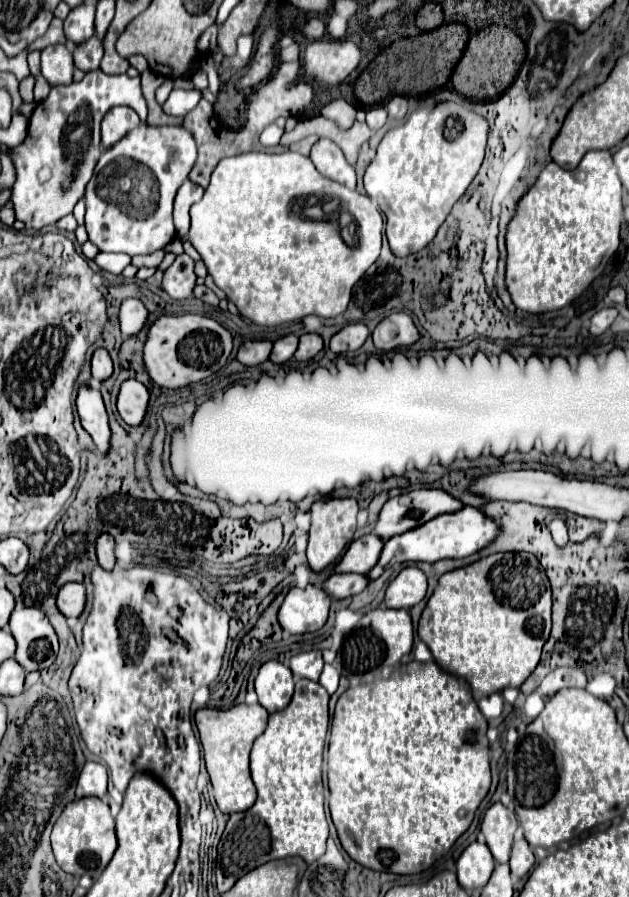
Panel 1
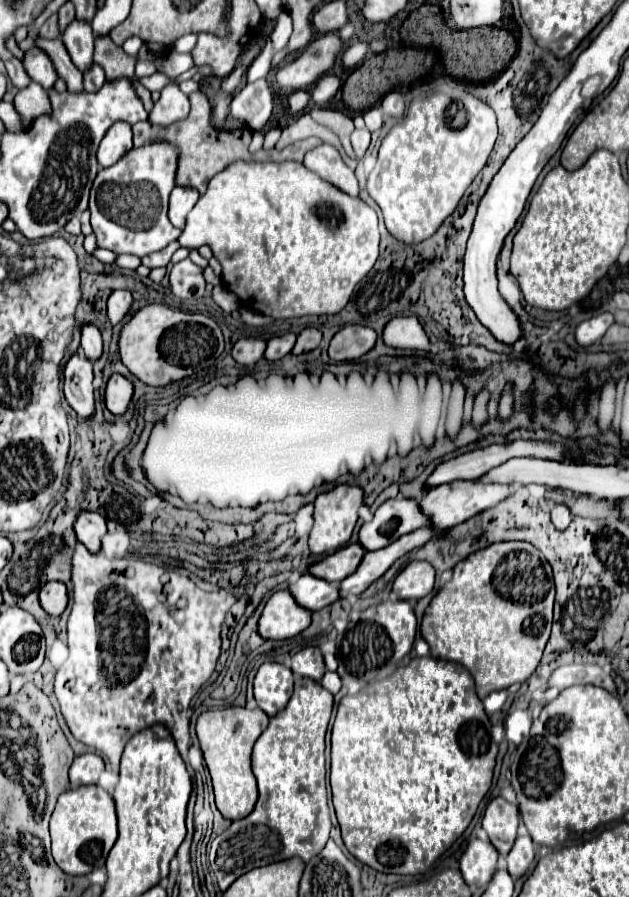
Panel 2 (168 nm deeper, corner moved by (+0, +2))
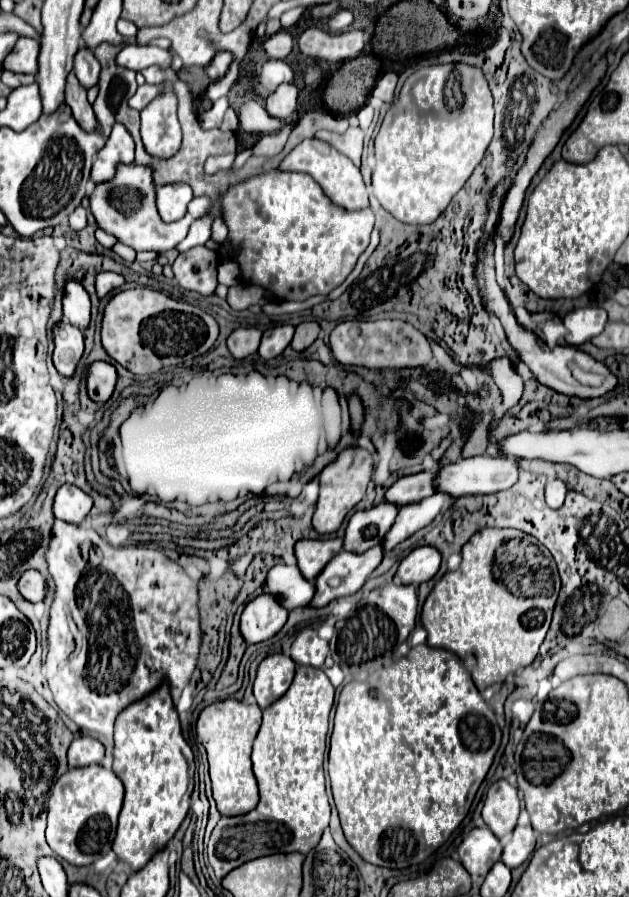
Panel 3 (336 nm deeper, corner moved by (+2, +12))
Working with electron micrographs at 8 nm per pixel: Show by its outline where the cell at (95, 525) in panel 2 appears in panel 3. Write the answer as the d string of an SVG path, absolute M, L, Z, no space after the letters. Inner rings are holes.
M64 484L58 488L58 492L54 496L52 510L54 510L56 518L76 524L76 522L82 522L90 514L92 506L94 506L94 502L86 492L82 492L80 488L76 488L72 484Z

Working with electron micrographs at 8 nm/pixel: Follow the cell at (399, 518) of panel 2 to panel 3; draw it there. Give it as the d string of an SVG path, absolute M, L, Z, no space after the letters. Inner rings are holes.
M384 502L374 508L356 512L348 520L342 550L362 554L368 548L376 546L384 538L388 528L394 524L396 512L398 508L392 508L392 504L384 504Z

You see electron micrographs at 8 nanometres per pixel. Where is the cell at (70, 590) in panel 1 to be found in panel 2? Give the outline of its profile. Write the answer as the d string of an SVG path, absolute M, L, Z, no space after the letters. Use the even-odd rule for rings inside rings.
M48 582L48 584L44 584L42 590L40 590L40 602L42 602L42 608L50 616L60 616L68 606L66 584L64 582Z

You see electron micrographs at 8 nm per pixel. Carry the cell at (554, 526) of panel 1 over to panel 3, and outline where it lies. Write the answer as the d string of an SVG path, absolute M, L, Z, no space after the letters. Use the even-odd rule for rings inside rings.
M550 480L546 484L546 504L550 508L560 508L560 504L566 498L566 492L568 492L568 488L562 480Z

